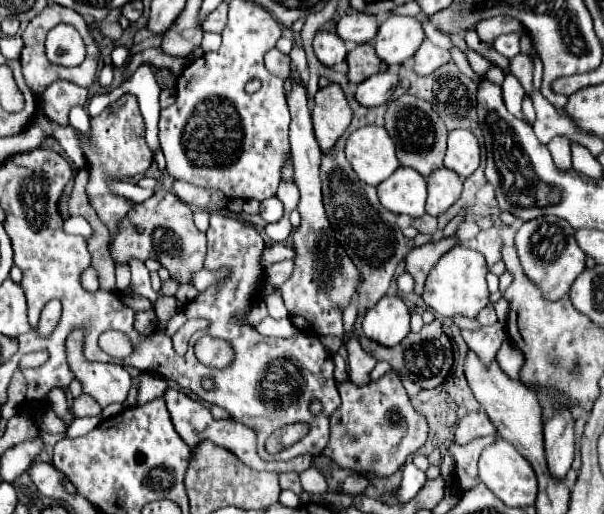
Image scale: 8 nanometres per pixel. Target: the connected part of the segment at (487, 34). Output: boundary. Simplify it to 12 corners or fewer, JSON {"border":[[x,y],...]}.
{"border":[[495,16],[477,24],[477,34],[491,44],[493,38],[521,28],[517,18]]}

